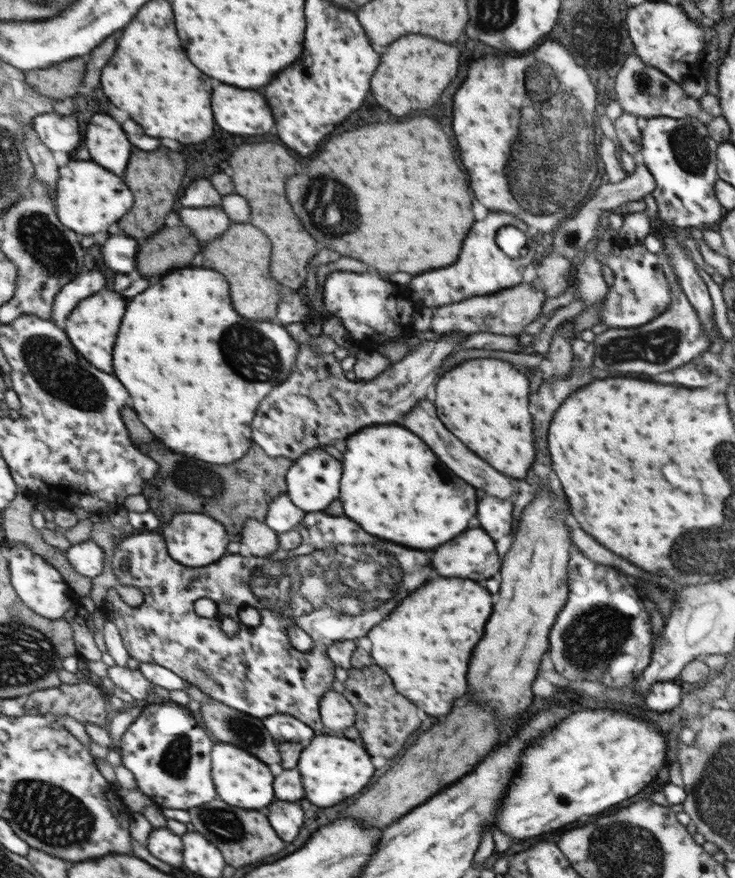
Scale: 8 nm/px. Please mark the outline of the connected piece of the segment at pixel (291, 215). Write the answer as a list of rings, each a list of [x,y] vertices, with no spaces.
[[[267,142],[267,144],[245,144],[241,146],[233,158],[233,180],[237,192],[245,198],[249,196],[249,204],[253,208],[251,223],[272,240],[272,276],[277,283],[292,289],[299,289],[308,283],[308,266],[319,252],[319,242],[305,230],[297,214],[293,212],[287,198],[287,178],[297,174],[297,160],[289,148]]]

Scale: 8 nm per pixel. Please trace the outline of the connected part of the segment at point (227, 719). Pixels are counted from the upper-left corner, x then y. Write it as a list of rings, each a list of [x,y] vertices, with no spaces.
[[[215,699],[201,704],[199,715],[218,742],[231,742],[241,748],[249,748],[267,764],[281,762],[279,748],[265,728],[264,719],[249,716],[248,713],[230,708]]]

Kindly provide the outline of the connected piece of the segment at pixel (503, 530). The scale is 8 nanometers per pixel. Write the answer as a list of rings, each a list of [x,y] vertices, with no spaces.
[[[485,495],[477,508],[477,522],[493,540],[511,532],[512,498]]]

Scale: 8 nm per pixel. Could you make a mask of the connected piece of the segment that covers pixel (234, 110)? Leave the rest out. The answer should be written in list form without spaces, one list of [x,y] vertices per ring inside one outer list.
[[[221,84],[213,92],[213,110],[217,124],[231,134],[267,134],[275,128],[273,112],[259,92],[241,90],[229,84]]]

